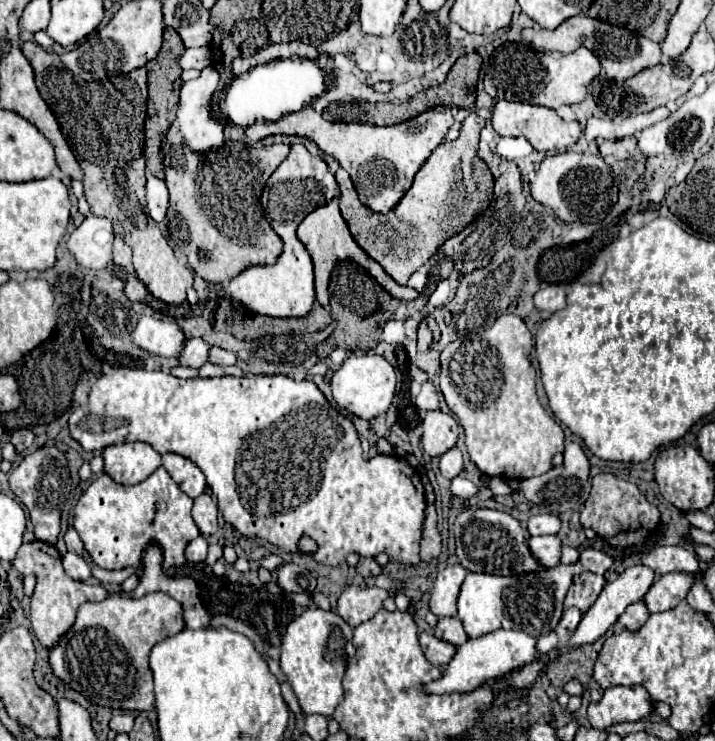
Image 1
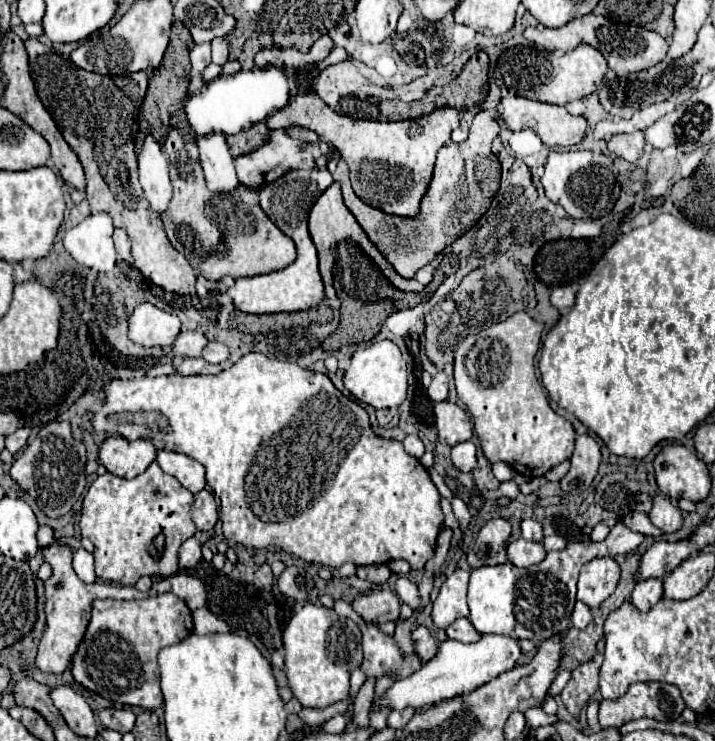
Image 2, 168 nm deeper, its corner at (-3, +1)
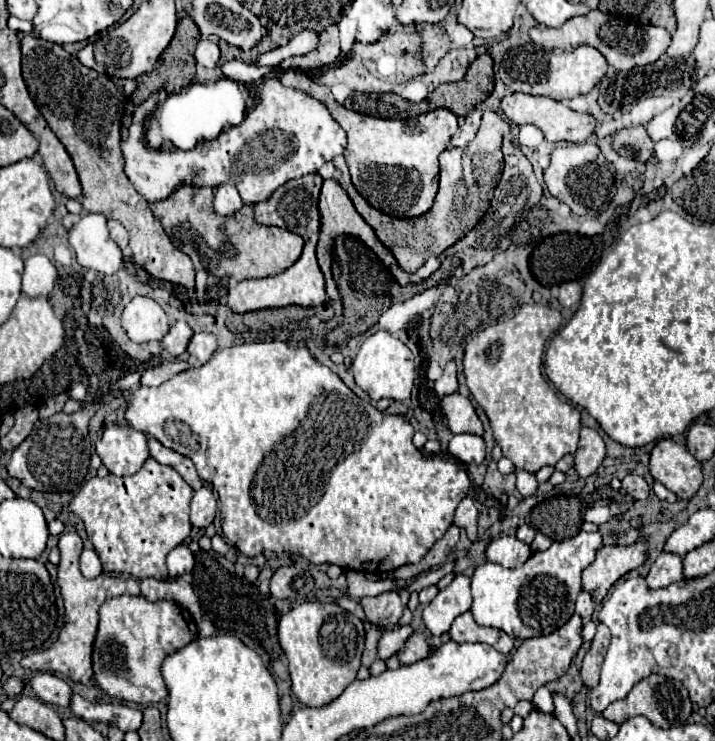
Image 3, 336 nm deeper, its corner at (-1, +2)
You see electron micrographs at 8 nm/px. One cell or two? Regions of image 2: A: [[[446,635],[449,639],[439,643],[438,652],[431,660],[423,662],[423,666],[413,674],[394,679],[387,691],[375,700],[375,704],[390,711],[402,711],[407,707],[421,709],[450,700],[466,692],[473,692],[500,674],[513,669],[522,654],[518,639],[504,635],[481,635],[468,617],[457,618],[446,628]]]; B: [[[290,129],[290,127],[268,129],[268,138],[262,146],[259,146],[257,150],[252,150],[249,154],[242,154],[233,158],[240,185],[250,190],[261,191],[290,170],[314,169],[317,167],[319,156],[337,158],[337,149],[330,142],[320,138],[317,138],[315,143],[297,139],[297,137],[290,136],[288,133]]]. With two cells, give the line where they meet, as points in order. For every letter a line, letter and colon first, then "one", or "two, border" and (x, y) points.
A: two, border (481, 635), (474, 642), (449, 639)
B: one

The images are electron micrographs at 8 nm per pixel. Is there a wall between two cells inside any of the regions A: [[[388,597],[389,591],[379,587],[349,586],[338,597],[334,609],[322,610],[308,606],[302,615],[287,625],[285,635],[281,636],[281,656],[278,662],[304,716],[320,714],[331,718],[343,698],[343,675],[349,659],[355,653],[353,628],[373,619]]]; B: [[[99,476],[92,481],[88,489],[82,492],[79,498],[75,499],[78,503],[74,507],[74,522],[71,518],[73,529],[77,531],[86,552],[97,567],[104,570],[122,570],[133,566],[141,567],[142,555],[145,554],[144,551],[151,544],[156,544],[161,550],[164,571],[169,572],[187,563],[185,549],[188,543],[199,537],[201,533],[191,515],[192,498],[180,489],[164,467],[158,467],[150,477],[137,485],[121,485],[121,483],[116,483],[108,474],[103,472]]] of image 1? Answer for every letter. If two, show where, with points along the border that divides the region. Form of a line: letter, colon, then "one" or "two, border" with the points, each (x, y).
A: two, border (334, 609), (343, 618), (353, 627)
B: one

